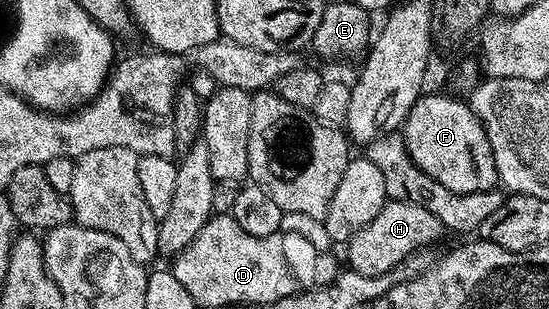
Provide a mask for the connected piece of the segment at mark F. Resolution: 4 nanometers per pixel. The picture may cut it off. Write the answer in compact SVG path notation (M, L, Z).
M424 93L412 105L404 124L406 148L414 164L432 181L440 181L452 193L493 191L500 180L492 145L484 125L476 117L469 102L449 99L446 95Z

